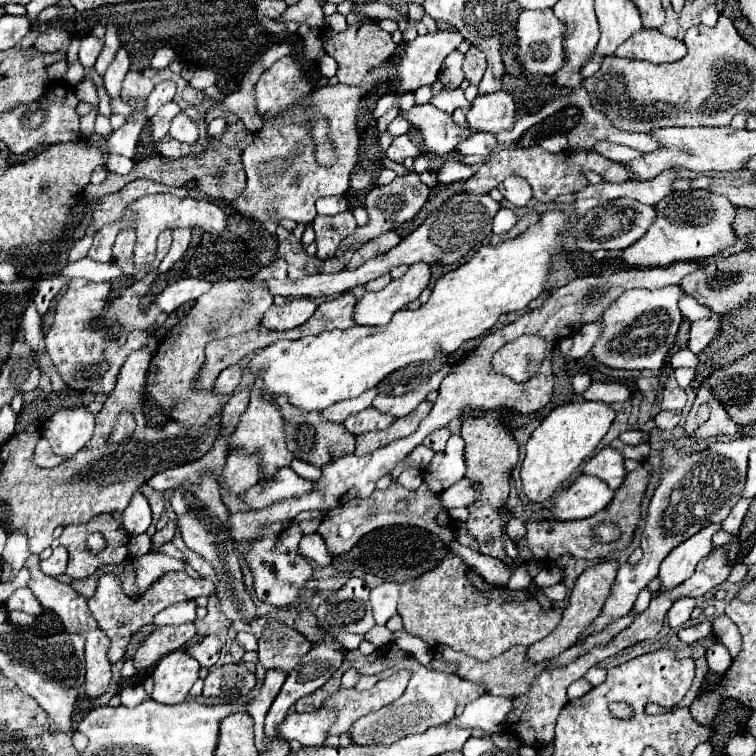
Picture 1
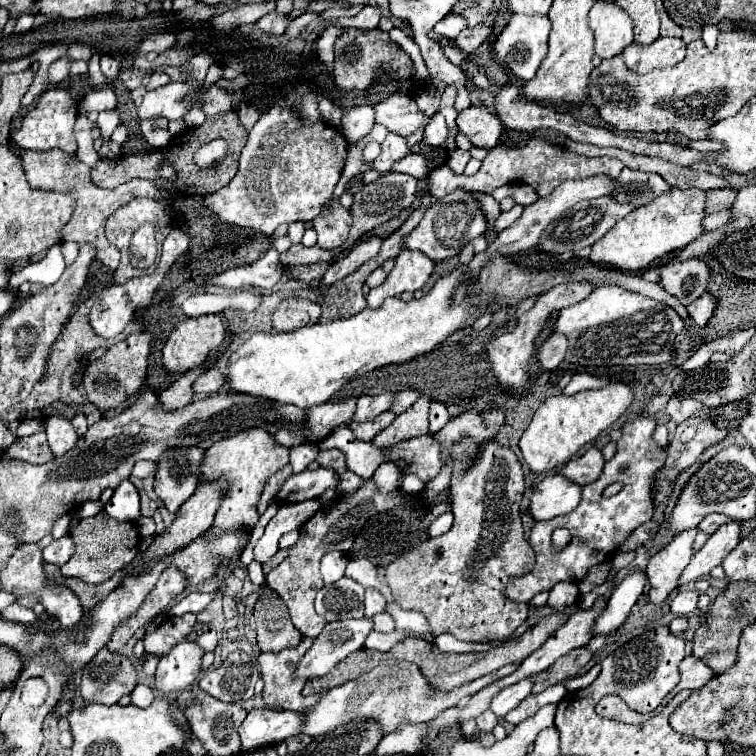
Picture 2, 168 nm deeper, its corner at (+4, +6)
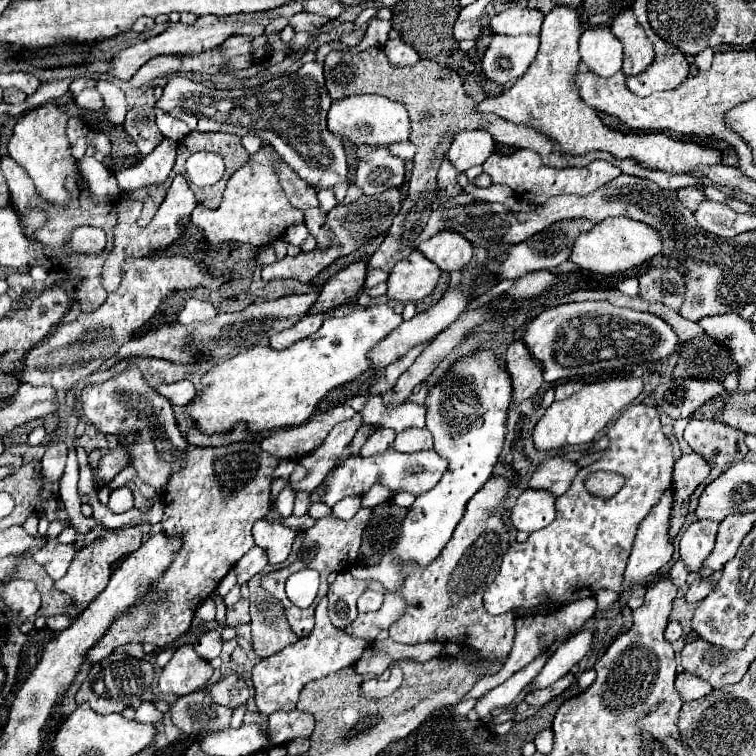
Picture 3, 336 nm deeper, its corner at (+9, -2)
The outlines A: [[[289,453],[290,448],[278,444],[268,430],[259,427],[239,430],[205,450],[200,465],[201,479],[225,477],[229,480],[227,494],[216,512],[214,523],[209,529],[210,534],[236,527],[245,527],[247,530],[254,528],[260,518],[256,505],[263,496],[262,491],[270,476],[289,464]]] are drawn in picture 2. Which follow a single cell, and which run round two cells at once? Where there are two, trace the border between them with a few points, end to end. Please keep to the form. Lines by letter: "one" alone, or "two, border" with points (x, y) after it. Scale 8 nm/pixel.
A: one

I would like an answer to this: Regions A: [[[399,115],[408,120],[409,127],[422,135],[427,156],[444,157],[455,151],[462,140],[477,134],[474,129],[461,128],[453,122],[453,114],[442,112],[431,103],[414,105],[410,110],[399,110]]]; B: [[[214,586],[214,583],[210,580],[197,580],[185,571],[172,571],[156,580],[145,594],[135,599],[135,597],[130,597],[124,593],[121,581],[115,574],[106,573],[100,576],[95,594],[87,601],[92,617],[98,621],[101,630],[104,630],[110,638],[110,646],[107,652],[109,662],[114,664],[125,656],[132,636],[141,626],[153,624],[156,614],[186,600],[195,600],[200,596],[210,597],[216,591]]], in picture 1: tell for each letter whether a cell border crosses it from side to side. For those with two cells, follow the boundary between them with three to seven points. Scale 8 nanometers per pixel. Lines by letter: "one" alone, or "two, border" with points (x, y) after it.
A: one
B: one

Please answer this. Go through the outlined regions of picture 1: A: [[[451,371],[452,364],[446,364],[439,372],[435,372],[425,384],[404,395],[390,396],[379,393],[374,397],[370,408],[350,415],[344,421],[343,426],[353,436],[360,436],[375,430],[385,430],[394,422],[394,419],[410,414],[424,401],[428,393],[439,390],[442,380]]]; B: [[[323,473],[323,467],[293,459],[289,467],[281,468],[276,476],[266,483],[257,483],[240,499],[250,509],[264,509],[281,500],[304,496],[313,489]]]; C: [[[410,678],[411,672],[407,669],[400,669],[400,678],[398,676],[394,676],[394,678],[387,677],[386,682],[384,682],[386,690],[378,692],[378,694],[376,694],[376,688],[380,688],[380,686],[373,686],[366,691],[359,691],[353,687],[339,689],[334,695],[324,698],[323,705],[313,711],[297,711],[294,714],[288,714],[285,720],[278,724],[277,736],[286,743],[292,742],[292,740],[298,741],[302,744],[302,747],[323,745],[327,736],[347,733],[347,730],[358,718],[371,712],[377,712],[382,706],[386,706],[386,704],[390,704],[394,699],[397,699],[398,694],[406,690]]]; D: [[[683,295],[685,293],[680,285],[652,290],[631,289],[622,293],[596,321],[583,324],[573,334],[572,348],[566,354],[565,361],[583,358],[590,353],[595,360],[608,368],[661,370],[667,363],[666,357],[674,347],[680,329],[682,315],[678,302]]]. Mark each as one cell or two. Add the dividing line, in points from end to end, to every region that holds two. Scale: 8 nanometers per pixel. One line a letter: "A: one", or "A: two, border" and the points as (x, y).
A: two, border (370, 407), (384, 413), (389, 413), (395, 418)
B: two, border (289, 467), (303, 478), (313, 482)
C: two, border (322, 706), (331, 708), (334, 711), (334, 720), (326, 732), (328, 735)
D: two, border (594, 322), (601, 327), (601, 331), (589, 352)

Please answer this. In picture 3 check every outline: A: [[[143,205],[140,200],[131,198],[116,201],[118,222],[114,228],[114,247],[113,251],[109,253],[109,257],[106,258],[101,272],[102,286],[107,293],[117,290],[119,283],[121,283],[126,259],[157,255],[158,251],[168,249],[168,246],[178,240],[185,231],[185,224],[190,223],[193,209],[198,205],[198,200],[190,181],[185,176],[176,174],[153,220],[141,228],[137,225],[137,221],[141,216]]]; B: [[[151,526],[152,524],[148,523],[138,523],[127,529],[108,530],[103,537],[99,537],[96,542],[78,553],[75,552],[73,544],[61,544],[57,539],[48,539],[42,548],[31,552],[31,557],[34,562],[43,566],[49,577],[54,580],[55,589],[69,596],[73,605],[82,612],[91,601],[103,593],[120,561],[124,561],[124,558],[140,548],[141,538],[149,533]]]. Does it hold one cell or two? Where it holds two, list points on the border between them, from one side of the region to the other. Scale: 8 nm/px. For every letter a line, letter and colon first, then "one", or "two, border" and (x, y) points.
A: one
B: two, border (76, 553), (65, 573), (54, 581)

